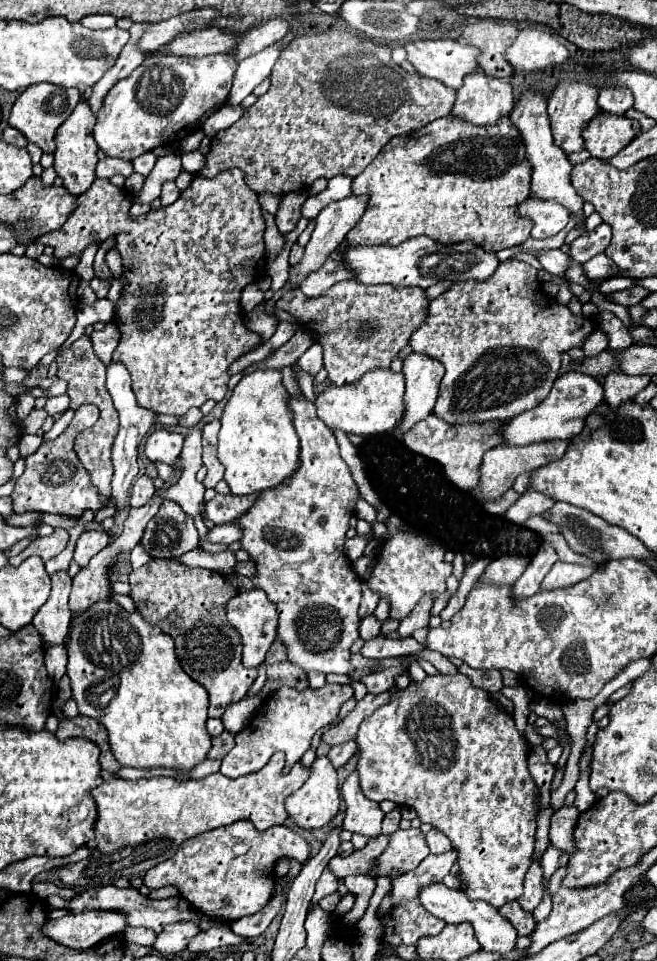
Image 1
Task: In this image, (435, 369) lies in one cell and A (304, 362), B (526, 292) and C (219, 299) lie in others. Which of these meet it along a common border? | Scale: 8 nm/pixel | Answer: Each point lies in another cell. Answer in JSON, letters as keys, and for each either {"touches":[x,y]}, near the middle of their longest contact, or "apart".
{"A":"apart","B":{"touches":[442,377]},"C":"apart"}

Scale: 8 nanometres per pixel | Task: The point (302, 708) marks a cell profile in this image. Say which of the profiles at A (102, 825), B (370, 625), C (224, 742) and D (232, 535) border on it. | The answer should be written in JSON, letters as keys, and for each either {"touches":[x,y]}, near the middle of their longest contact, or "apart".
{"A":{"touches":[263,766]},"B":"apart","C":{"touches":[232,747]},"D":"apart"}

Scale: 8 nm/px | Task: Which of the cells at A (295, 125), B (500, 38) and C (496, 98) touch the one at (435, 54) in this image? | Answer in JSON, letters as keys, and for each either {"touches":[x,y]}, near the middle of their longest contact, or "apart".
{"A":{"touches":[436,80]},"B":{"touches":[478,55]},"C":{"touches":[466,77]}}

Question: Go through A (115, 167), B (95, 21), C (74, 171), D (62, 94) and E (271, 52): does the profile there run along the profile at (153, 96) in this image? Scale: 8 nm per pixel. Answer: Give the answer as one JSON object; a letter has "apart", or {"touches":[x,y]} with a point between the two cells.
{"A":{"touches":[119,158]},"B":"apart","C":{"touches":[92,133]},"D":"apart","E":{"touches":[231,84]}}

